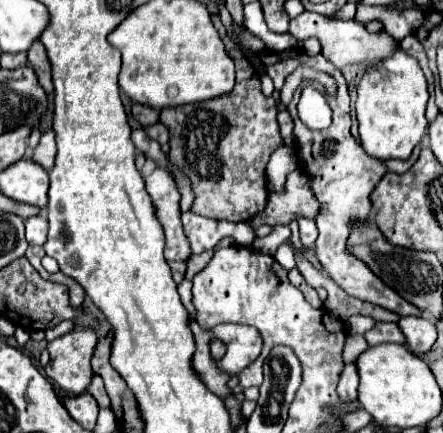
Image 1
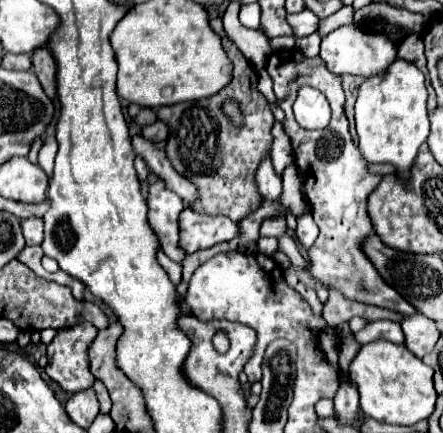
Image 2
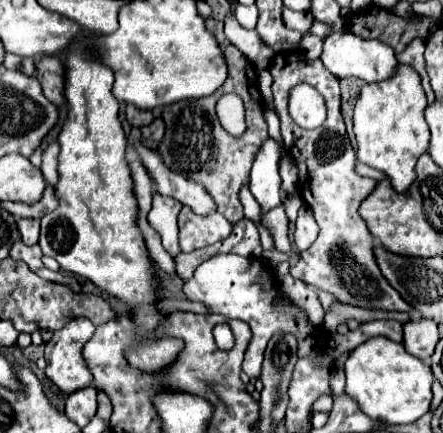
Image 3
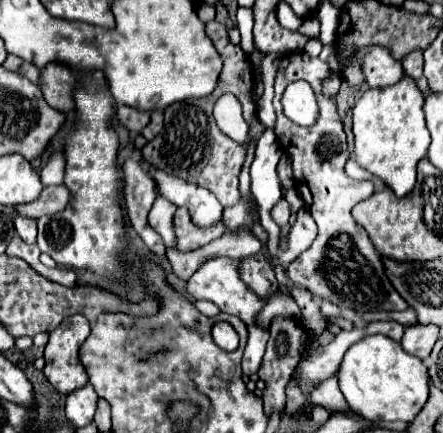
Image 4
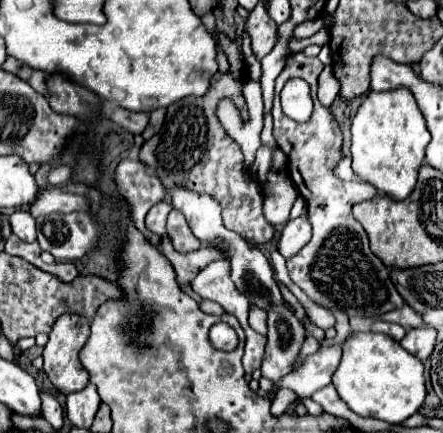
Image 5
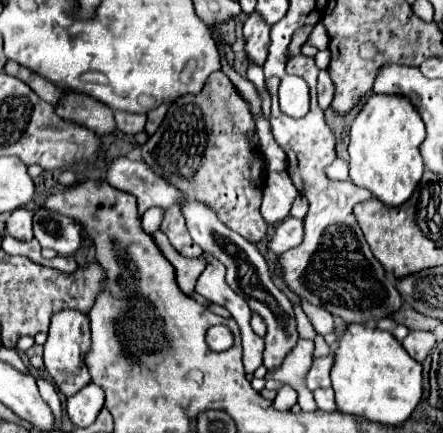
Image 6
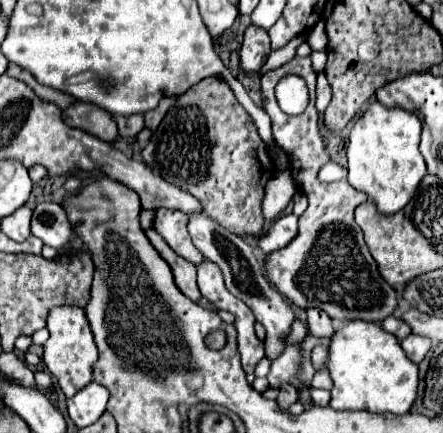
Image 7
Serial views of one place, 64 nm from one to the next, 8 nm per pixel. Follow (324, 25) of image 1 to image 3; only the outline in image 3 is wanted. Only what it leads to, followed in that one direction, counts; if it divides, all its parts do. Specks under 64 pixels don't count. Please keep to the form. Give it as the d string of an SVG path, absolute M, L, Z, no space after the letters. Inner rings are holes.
M284 6L282 10L282 20L290 30L298 30L298 32L308 32L312 26L312 14L310 12L294 12L290 8ZM340 30L332 36L328 36L324 40L324 52L322 52L322 62L324 66L336 76L336 78L348 78L348 76L356 76L356 78L362 78L366 80L368 84L372 82L382 82L382 80L388 80L394 76L396 72L396 66L398 66L398 60L396 60L396 54L394 50L380 42L380 40L360 40L360 38L354 38L352 34Z

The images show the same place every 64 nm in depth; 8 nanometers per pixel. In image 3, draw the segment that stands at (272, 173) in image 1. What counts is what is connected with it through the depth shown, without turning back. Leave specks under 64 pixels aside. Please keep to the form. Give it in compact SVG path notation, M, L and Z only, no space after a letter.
M266 102L266 110L264 110L264 118L266 118L266 124L268 124L268 130L270 130L270 136L278 142L278 144L282 144L282 140L280 140L280 122L278 122L278 116L276 116L276 112L272 112L270 110L270 106L268 106L268 102Z

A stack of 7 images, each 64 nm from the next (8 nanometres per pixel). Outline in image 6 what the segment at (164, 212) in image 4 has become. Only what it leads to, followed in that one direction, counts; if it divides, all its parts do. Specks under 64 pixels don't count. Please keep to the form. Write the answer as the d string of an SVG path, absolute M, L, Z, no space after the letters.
M150 208L150 210L146 210L141 217L141 225L144 228L144 232L148 232L148 234L152 234L152 232L156 232L158 228L160 228L160 220L162 220L162 208Z

